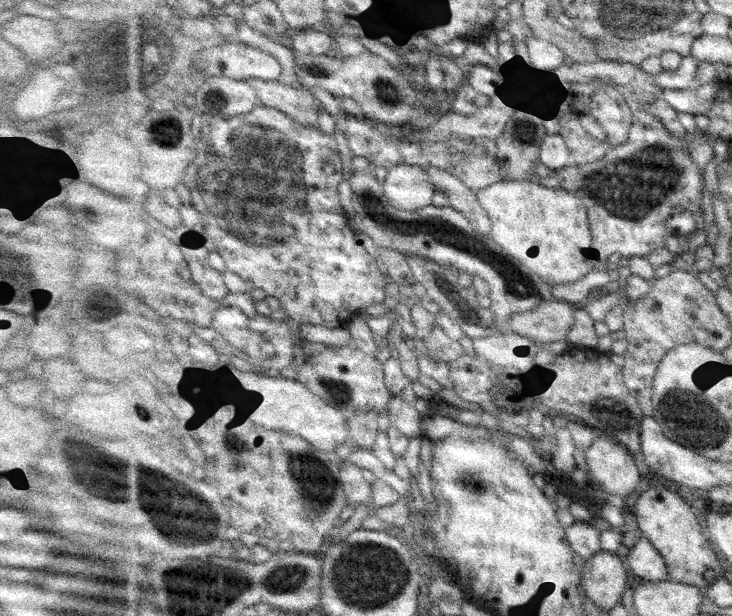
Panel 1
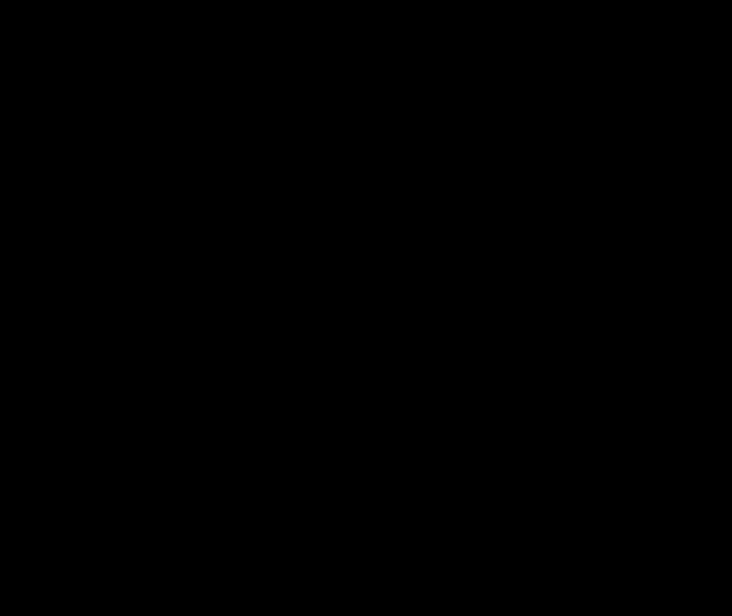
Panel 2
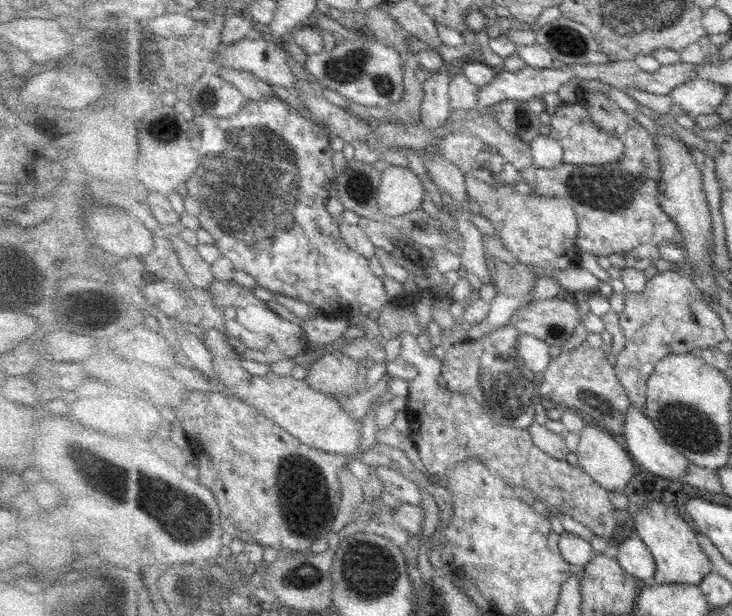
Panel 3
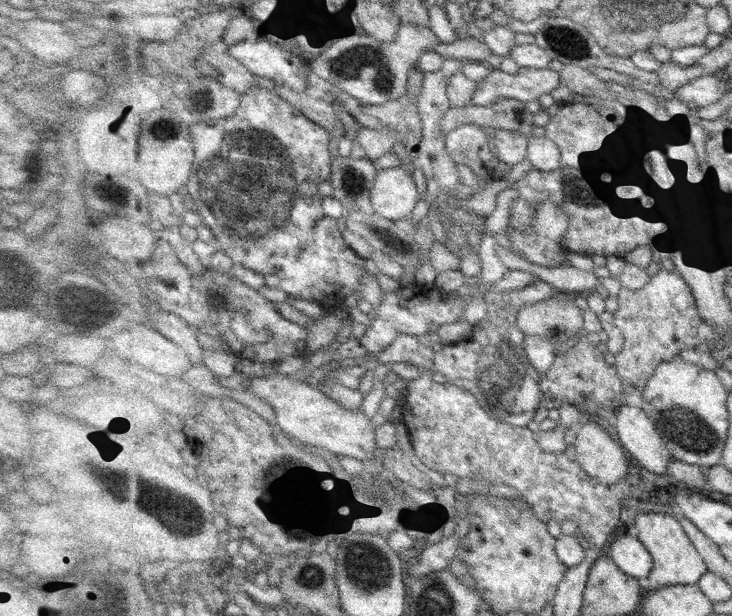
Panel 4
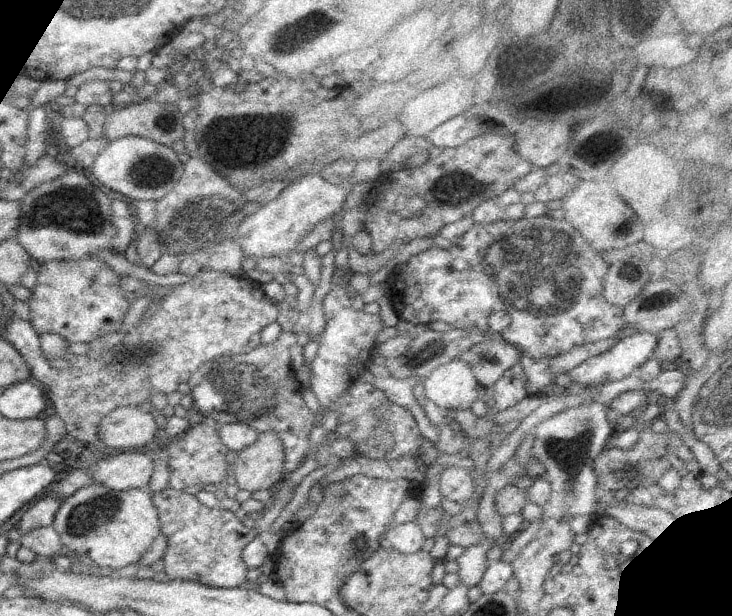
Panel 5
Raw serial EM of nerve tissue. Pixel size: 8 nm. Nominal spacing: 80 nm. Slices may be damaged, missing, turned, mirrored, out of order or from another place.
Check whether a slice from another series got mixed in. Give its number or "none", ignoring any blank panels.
none

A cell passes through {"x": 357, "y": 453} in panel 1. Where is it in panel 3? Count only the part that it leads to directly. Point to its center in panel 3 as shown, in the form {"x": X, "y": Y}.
{"x": 400, "y": 489}

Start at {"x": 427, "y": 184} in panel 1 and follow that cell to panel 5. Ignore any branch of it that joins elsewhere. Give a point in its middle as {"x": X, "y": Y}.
{"x": 451, "y": 386}

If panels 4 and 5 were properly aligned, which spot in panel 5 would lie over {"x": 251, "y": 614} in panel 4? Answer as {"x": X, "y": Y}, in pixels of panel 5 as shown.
{"x": 166, "y": 50}

